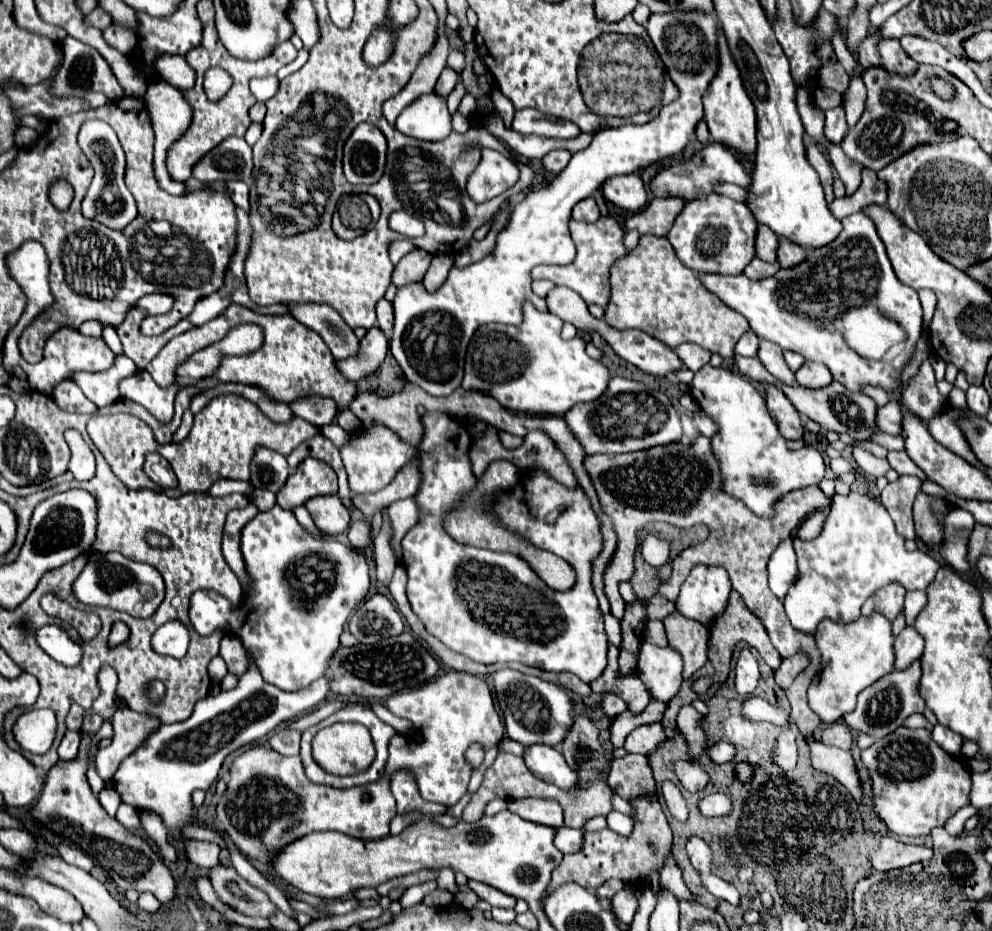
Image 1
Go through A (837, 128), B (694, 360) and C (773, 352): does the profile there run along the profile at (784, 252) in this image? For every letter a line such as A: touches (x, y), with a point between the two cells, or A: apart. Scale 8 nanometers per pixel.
A: apart
B: apart
C: apart

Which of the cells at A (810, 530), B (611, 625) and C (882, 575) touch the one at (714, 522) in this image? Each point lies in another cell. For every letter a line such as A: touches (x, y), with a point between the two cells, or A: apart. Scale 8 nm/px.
A: touches (807, 516)
B: touches (614, 616)
C: touches (791, 623)

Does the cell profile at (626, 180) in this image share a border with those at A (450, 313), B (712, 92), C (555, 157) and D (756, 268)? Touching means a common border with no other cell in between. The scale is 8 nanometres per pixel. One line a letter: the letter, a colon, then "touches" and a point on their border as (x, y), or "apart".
A: touches (617, 175)
B: apart
C: apart
D: apart

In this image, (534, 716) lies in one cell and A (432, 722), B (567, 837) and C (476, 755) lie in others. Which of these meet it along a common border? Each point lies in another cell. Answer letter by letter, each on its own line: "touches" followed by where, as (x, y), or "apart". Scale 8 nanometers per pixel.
A: touches (497, 707)
B: apart
C: apart

